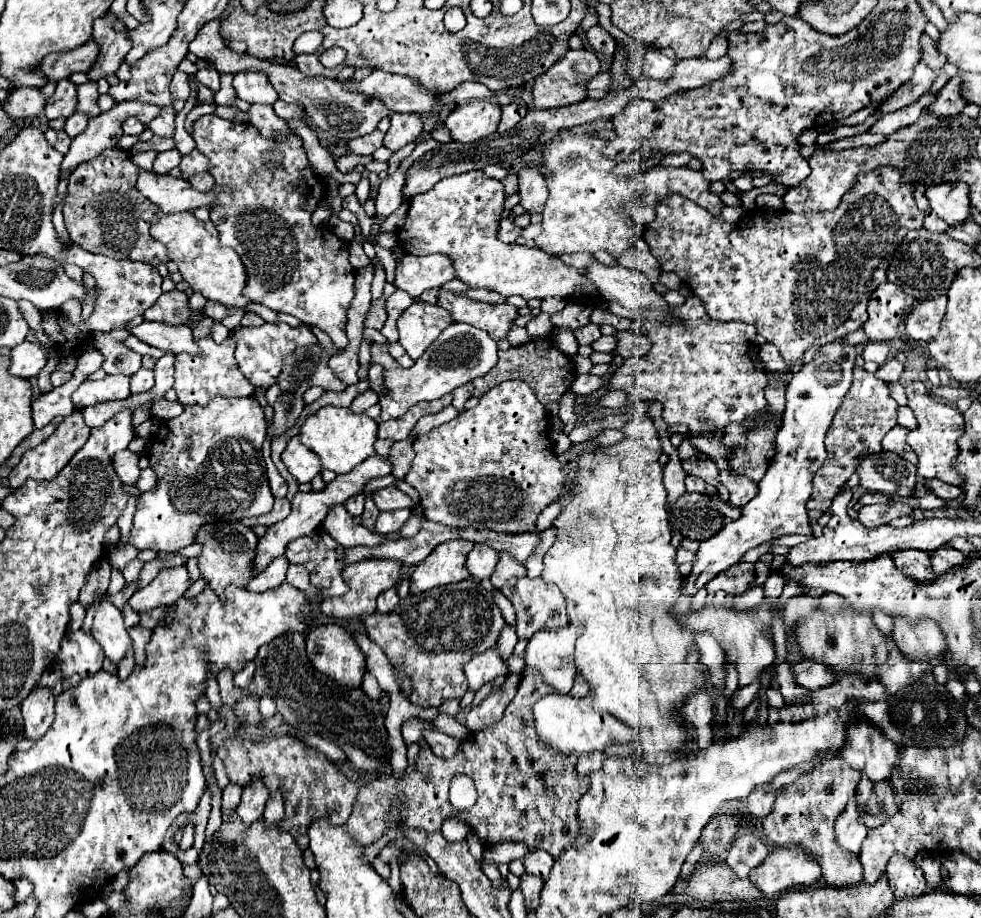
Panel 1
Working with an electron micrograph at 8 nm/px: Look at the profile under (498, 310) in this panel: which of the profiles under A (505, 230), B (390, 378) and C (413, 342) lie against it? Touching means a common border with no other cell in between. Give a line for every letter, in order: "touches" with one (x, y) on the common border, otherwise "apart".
A: apart
B: touches (477, 327)
C: touches (447, 310)

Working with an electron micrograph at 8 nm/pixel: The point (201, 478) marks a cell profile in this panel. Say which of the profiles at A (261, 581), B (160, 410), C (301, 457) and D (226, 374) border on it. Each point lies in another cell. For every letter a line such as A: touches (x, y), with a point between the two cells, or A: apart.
A: apart
B: touches (174, 416)
C: apart
D: touches (221, 396)

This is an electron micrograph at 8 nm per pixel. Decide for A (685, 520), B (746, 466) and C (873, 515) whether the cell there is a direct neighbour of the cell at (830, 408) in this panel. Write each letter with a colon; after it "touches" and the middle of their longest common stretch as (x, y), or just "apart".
A: touches (717, 531)
B: touches (776, 447)
C: apart

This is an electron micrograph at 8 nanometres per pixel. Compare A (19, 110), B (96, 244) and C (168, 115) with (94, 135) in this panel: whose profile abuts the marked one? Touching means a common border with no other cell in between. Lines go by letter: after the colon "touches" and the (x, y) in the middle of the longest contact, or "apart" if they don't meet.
A: apart
B: touches (91, 159)
C: touches (156, 116)

